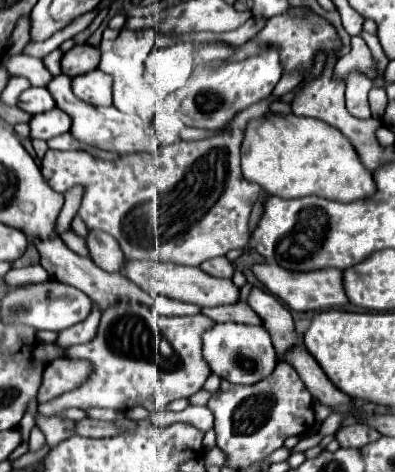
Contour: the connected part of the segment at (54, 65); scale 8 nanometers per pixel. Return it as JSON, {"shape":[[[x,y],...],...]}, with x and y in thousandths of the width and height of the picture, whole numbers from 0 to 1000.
{"shape":[[[147,102],[106,125],[114,142],[122,150],[127,150],[127,155],[132,155],[134,161],[147,161],[157,155],[152,142],[157,117],[159,110]]]}

